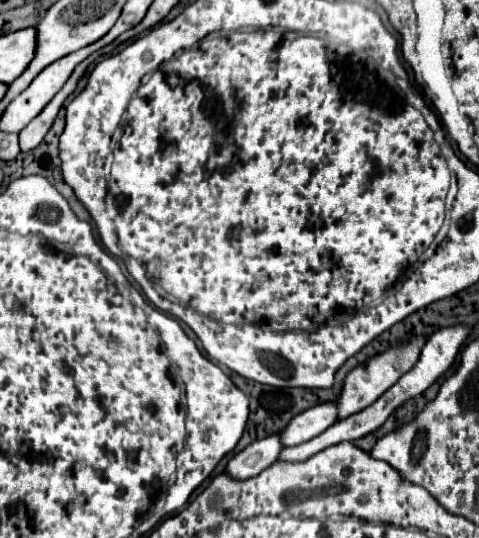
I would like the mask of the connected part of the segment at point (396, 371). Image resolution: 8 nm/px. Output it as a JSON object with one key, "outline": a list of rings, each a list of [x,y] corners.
{"outline":[[[413,337],[409,343],[401,343],[401,345],[395,345],[393,349],[373,357],[369,363],[363,363],[363,365],[357,365],[347,377],[345,377],[345,383],[343,383],[343,389],[341,389],[341,395],[337,397],[337,419],[345,419],[349,415],[355,415],[359,411],[363,411],[365,407],[369,407],[373,401],[379,399],[379,395],[389,389],[391,385],[397,383],[397,379],[407,373],[419,359],[419,353],[421,353],[421,347],[425,343],[425,337]]]}

